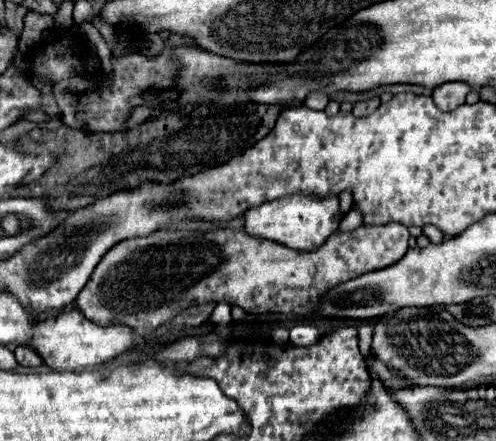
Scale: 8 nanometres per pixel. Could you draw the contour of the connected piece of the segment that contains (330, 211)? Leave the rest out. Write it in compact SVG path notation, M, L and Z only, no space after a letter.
M296 191L292 195L286 195L286 197L280 197L274 201L266 201L260 207L248 209L244 217L246 217L246 227L244 227L246 233L262 237L262 239L278 241L292 249L310 251L310 249L320 247L328 239L328 233L338 229L342 213L340 213L338 195L334 195L334 193L330 193L326 197L316 197L310 193Z

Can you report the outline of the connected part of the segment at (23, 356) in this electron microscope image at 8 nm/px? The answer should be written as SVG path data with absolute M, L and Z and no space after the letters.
M20 345L14 349L14 355L16 355L16 361L24 367L38 367L42 365L42 357L28 345Z

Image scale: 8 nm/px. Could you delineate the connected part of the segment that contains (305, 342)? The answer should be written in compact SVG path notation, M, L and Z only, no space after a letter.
M296 325L290 329L290 345L308 347L308 345L314 345L318 339L320 339L320 333L312 325Z

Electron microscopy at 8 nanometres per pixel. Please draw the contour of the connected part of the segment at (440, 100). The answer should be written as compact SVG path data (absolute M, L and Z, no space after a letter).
M444 83L440 87L434 89L432 97L436 101L436 105L442 109L442 111L454 111L456 107L464 105L466 101L466 95L476 89L468 83Z

